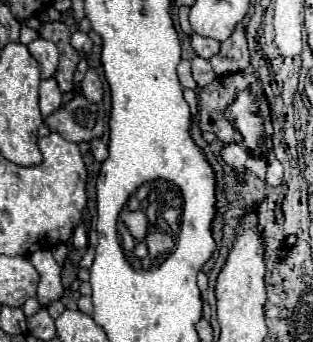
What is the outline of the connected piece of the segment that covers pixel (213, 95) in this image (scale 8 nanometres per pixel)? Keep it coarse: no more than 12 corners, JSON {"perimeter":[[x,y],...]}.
{"perimeter":[[254,73],[218,77],[198,93],[198,123],[220,141],[240,135],[222,117],[238,89],[262,93]]}

